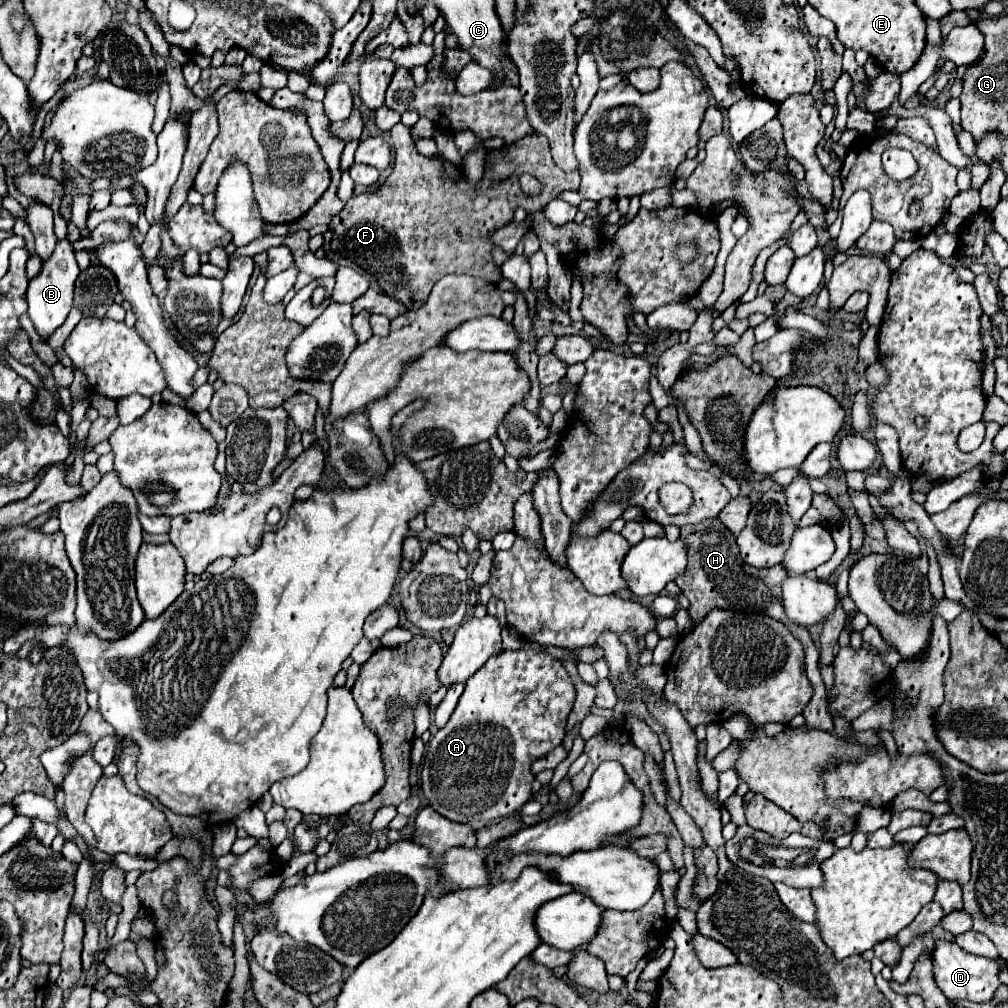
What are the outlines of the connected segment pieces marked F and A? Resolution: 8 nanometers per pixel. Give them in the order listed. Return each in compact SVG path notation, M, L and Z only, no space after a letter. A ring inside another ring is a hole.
M398 122L392 128L390 136L396 148L396 164L392 168L392 174L386 178L386 182L380 186L378 192L352 196L346 202L346 206L336 216L332 216L332 220L328 222L328 228L334 234L330 248L334 254L352 260L364 272L374 276L380 288L384 290L384 294L396 298L408 310L416 310L424 306L432 286L444 274L468 274L498 284L502 280L502 272L492 258L492 248L494 248L490 242L492 230L498 230L500 226L506 226L506 222L512 222L516 208L524 208L526 212L536 212L538 208L546 206L552 198L562 194L564 190L578 190L580 186L578 172L564 172L556 166L556 162L550 156L548 140L542 134L530 134L512 146L490 152L488 154L490 162L486 166L480 190L472 188L466 176L448 176L450 164L440 156L424 158L414 148L410 130L402 122ZM524 172L536 176L538 182L542 184L542 194L538 198L530 198L520 190L518 178Z
M536 642L532 644L524 644L520 650L506 650L498 656L492 656L468 682L466 682L466 690L464 694L460 696L460 702L452 714L452 718L448 720L448 724L444 728L440 728L436 732L436 736L432 736L432 740L426 744L426 756L422 760L422 772L420 772L420 788L428 800L428 804L438 812L442 814L444 818L452 820L452 822L460 822L460 824L466 824L466 822L490 822L490 820L498 820L498 818L506 818L510 816L512 812L520 810L532 796L532 782L534 782L534 774L530 772L530 764L542 756L546 756L550 750L554 750L558 744L562 744L562 738L564 738L564 726L566 726L566 720L568 720L568 714L572 710L572 704L574 704L574 698L576 698L576 690L574 690L574 684L566 672L566 668L562 666L560 660L540 652L540 646Z

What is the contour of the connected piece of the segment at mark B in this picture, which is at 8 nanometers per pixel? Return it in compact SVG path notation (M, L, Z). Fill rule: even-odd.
M68 240L58 242L54 254L42 264L42 272L40 276L36 276L30 284L28 284L28 316L36 326L36 332L40 334L42 340L48 340L64 322L66 316L72 308L72 296L74 296L74 282L78 278L80 270L74 258L74 250L72 244Z

